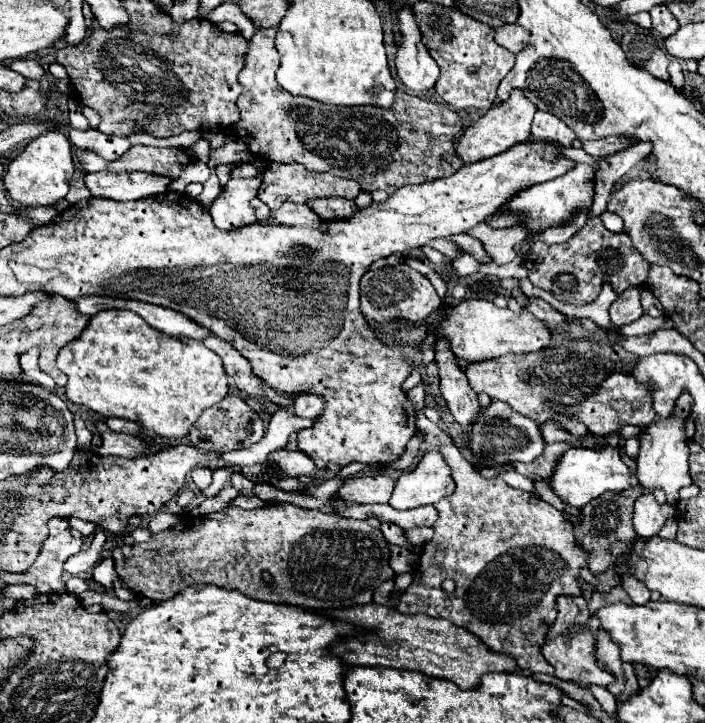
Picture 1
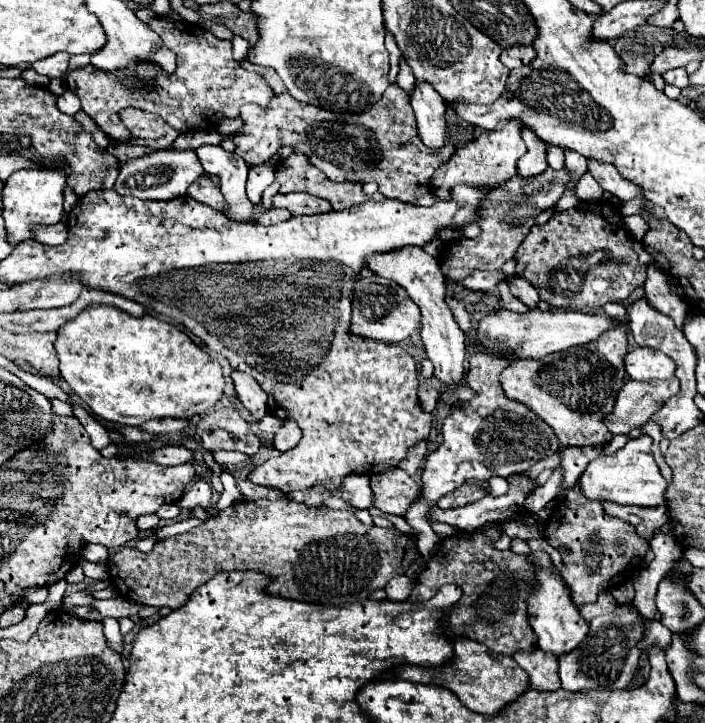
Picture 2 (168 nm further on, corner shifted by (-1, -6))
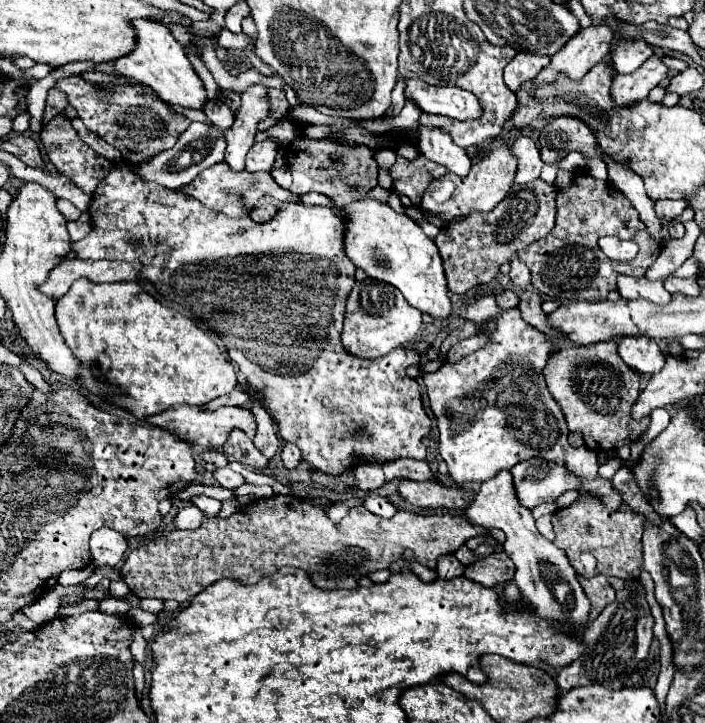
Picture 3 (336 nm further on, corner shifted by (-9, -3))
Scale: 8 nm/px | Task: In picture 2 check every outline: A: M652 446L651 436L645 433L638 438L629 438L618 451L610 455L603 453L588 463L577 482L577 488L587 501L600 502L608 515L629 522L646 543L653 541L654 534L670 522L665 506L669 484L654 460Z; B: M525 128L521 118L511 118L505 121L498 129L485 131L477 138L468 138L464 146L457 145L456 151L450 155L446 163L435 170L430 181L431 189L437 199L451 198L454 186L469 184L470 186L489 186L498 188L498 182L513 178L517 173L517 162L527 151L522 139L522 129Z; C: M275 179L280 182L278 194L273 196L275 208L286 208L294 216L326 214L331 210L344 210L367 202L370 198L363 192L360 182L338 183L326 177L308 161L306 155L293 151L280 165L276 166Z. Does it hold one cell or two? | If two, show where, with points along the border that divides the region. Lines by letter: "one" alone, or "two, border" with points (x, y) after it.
A: two, border (600, 502), (613, 501), (616, 504), (642, 506), (664, 505)
B: one
C: two, border (278, 194), (299, 191), (317, 195), (323, 197), (331, 205), (332, 209)

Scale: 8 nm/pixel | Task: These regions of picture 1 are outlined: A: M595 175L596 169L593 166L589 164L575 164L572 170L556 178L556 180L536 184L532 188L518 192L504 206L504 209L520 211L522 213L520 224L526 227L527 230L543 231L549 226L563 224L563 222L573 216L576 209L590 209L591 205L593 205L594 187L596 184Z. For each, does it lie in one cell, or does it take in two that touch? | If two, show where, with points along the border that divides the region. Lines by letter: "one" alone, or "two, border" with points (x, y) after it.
A: one

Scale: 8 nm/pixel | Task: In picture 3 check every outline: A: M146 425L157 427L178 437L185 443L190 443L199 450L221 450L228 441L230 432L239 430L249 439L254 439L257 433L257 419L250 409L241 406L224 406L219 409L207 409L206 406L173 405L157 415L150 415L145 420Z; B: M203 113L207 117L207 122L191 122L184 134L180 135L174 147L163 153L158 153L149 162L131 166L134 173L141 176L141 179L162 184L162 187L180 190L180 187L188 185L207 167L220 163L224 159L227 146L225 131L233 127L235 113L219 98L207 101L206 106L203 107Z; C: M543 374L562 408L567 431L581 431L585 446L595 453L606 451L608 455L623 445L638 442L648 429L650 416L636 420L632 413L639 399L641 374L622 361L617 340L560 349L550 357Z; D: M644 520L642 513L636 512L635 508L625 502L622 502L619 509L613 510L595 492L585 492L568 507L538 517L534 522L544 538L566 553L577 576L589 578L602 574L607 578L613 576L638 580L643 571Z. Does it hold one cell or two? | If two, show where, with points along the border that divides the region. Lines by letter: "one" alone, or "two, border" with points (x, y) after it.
A: one
B: one
C: one
D: two, border (552, 514), (550, 521), (555, 535), (553, 542)

